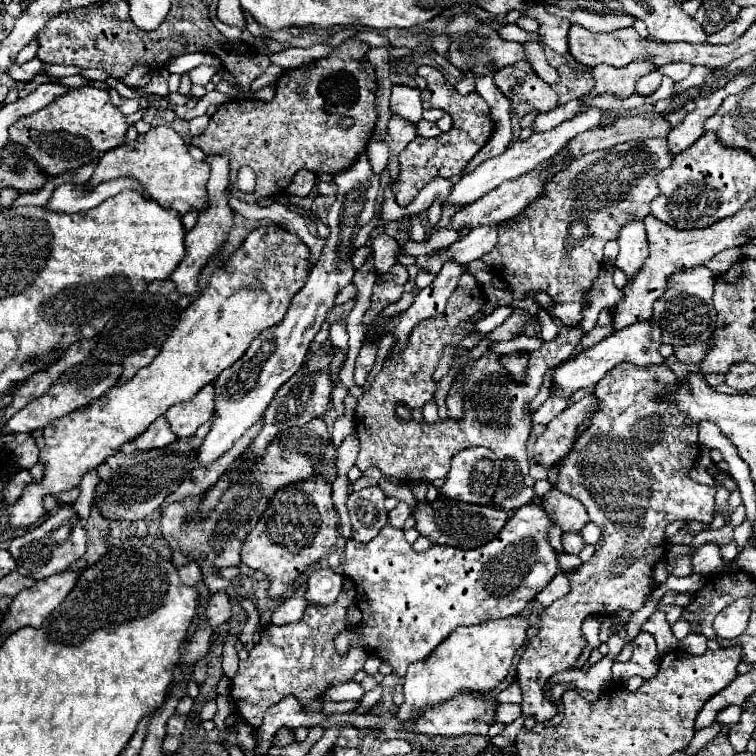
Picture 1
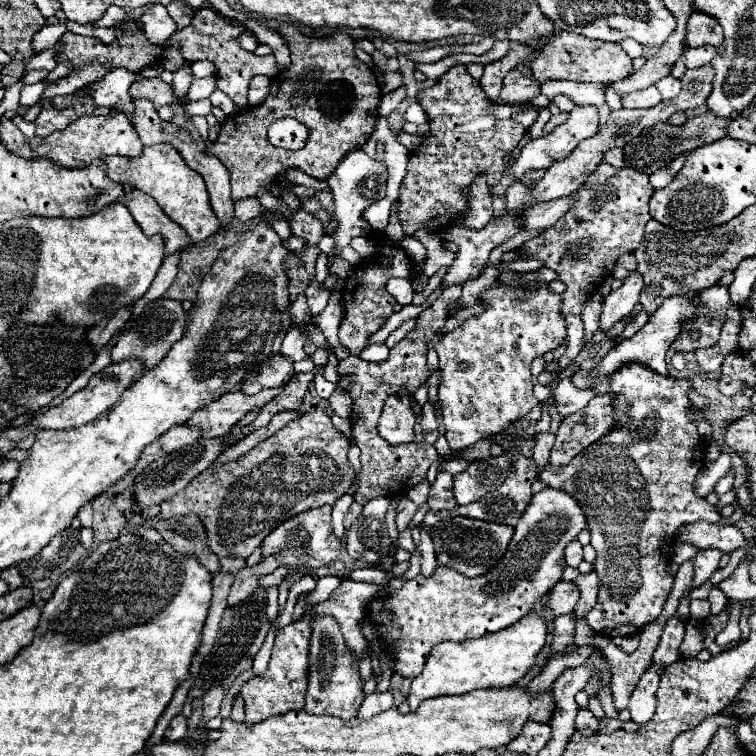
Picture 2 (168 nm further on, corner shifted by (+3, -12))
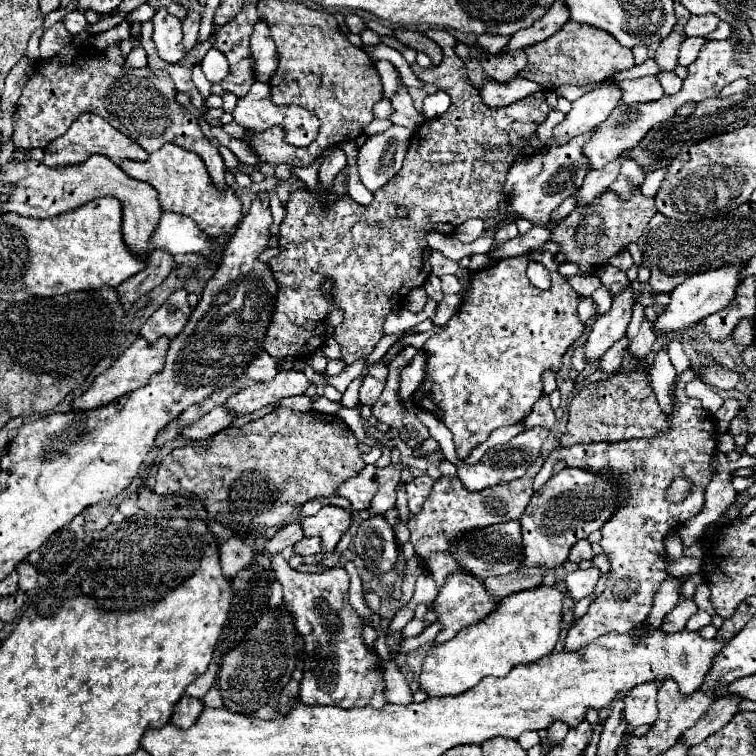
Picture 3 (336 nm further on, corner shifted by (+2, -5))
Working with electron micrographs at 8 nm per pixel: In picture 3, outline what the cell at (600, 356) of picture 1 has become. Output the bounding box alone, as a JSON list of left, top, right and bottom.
[655,265,745,337]

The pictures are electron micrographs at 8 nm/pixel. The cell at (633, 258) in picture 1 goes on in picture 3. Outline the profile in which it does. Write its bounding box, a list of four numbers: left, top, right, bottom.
[585,289,633,361]

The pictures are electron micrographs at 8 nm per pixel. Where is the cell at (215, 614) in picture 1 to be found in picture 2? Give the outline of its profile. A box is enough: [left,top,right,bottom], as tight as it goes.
[228,556,278,608]

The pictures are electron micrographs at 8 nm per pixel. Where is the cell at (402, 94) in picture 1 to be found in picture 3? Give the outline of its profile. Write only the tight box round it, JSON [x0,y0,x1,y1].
[423,91,451,119]

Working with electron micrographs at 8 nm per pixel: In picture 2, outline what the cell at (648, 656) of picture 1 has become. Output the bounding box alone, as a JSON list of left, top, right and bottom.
[630,666,660,724]

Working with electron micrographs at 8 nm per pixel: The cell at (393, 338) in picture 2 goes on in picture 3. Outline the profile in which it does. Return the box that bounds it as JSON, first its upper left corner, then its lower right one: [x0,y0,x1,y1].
[405,287,427,313]

